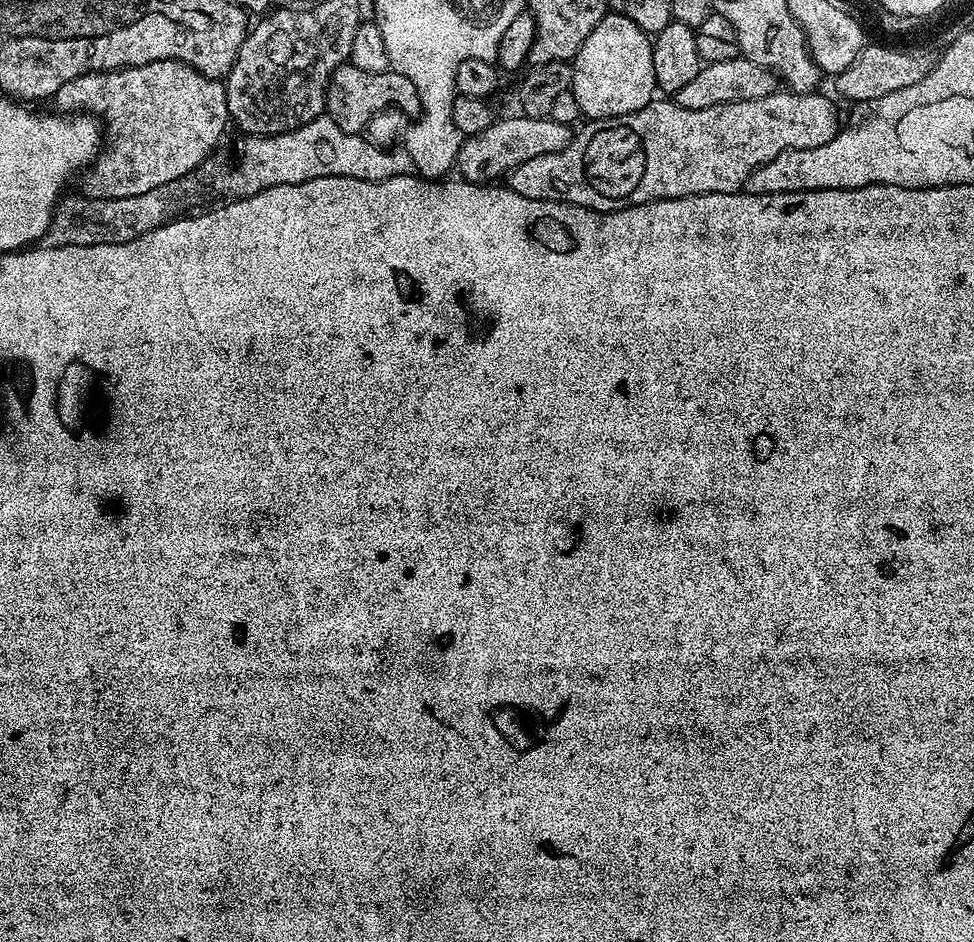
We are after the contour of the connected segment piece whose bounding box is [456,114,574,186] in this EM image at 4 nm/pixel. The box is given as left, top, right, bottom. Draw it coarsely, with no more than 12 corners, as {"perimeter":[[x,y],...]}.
{"perimeter":[[523,114],[493,119],[456,159],[469,184],[554,154],[573,129]]}

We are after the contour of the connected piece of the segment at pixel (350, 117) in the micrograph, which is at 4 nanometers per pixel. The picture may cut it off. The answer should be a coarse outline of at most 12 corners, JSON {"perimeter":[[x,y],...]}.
{"perimeter":[[334,70],[326,112],[363,133],[374,114],[419,117],[418,90],[391,70]]}

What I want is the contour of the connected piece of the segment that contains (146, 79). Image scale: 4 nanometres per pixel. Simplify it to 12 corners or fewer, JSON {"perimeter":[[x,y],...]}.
{"perimeter":[[177,60],[82,74],[61,113],[106,143],[79,177],[134,198],[230,128],[225,81]]}

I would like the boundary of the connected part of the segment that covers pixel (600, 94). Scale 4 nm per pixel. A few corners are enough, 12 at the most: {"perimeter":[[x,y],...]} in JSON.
{"perimeter":[[604,16],[571,66],[588,120],[634,114],[658,92],[649,33]]}

